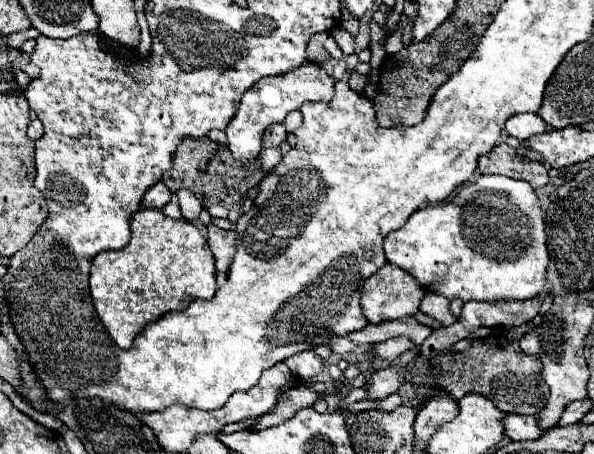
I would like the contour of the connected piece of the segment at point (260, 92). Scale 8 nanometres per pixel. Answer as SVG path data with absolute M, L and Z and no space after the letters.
M306 63L300 69L294 69L284 75L264 77L262 81L254 83L242 95L240 109L234 115L234 119L230 121L230 125L226 127L228 149L232 151L236 161L248 165L254 161L254 157L258 157L258 153L262 149L262 133L268 125L284 121L284 117L290 111L300 109L300 105L304 105L308 101L330 101L332 97L334 97L334 79L326 73L326 69L322 69L316 63Z

